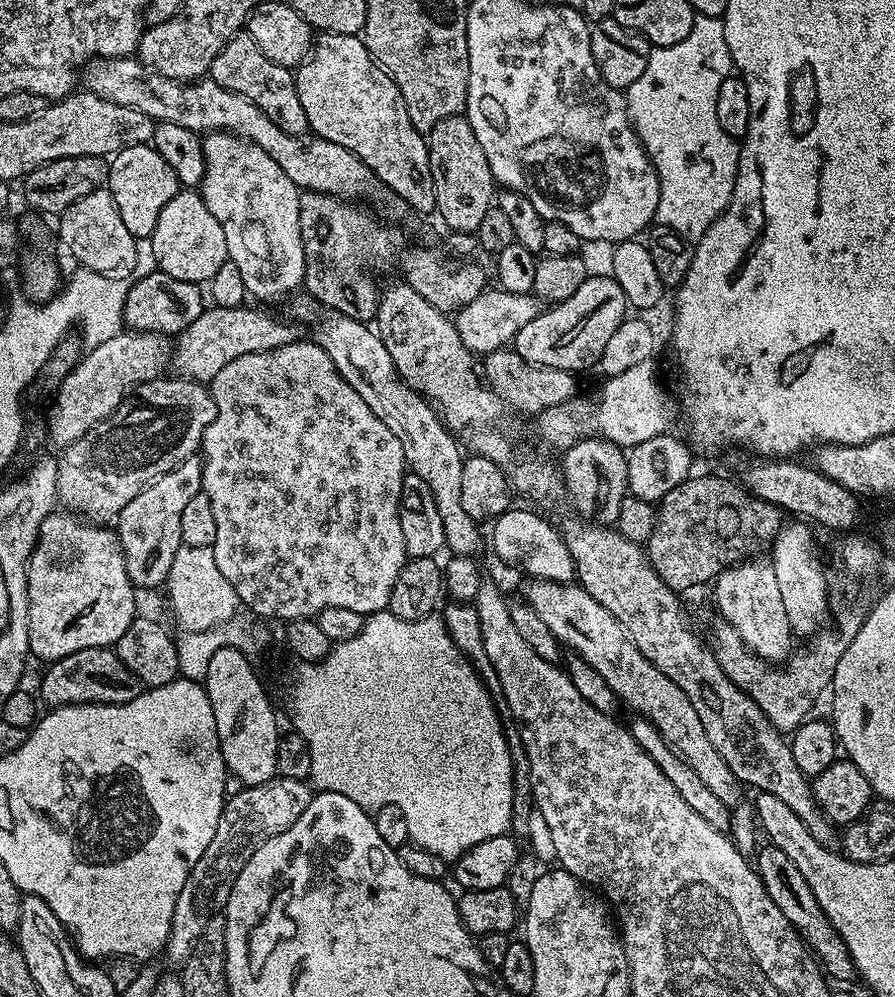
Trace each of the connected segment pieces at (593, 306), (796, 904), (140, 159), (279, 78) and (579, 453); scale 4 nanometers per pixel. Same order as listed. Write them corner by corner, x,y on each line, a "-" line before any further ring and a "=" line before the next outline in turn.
611,274
589,275
568,300
553,303
549,308
552,308
549,312
540,311
534,322
526,322
518,330
514,351
531,364
554,366
573,374
581,374
599,361
606,342
610,342
614,330
618,330
630,312
627,296
=
771,844
764,845
755,855
754,866
763,882
771,901
782,914
786,915
788,923
795,926
796,930
804,937
807,947
817,957
825,975
833,981
855,979
856,971
853,966
853,960
850,958
849,951
846,950
845,942
837,931
834,930
833,924
825,916
818,900
814,897
814,892
806,883
805,878
798,871
798,866
790,861
786,854
782,853
777,847
=
139,144
123,148
111,157
106,187
114,198
114,206
118,206
118,214
122,214
126,230
130,230
130,234
136,237
137,241
144,242
152,237
162,208
181,191
182,185
178,182
174,170
166,166
162,154
158,154
156,149
148,144
=
247,30
237,32
230,42
214,58
210,79
218,82
226,90
234,90
234,94
242,94
242,98
250,98
278,130
286,130
286,134
303,136
309,131
306,110
302,110
302,102
298,102
298,90
296,89
296,77
293,69
278,66
278,62
270,62
262,50
258,50
258,42
=
581,438
563,453
562,475
567,495
577,513
584,518
595,518
605,525
617,523
619,510
628,491
628,458
620,445
599,438

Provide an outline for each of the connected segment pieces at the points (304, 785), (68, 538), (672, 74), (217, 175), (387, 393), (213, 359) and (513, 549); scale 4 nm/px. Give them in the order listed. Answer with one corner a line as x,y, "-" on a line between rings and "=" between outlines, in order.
277,778
267,780
265,784
244,786
240,792
225,799
222,818
218,818
218,830
214,830
214,838
210,838
206,854
198,858
194,870
190,870
190,878
186,878
186,886
182,886
182,894
178,894
178,902
174,902
166,956
176,966
183,965
190,958
210,918
223,913
230,890
234,890
234,882
238,882
238,874
242,874
242,866
250,862
254,850
258,850
258,846
262,846
262,842
271,836
285,832
290,825
298,822
306,806
310,806
313,795
314,789
308,780
=
53,510
42,522
36,548
32,551
32,557
28,563
28,589
30,590
30,653
43,662
61,660
66,658
66,654
74,654
74,650
90,650
91,648
112,648
126,634
126,630
131,626
133,620
138,615
138,589
126,574
124,565
124,551
120,545
120,537
116,535
111,527
101,526
96,522
89,522
79,515
68,510
=
697,15
694,26
682,42
665,48
653,47
646,70
626,89
628,116
650,162
660,179
660,197
655,223
677,232
683,240
701,240
710,226
732,203
738,174
740,144
737,137
718,126
718,86
733,75
732,55
726,46
724,21
718,16
=
209,132
203,137
206,174
202,195
210,213
224,227
228,259
238,266
249,297
276,300
287,292
295,293
304,283
304,247
298,218
301,189
297,188
286,173
262,146
254,146
235,132
=
307,294
300,295
295,297
297,300
292,304
291,319
316,328
315,344
330,354
330,362
334,362
338,374
346,378
362,402
366,402
366,406
370,406
370,410
374,410
374,414
378,414
378,418
390,426
394,438
402,442
405,465
411,475
425,484
430,494
434,494
434,502
438,502
438,514
442,514
442,526
446,530
445,545
453,548
451,551
457,556
476,556
480,548
481,525
462,508
461,483
466,456
457,437
449,431
440,412
400,379
394,361
376,330
333,308
317,304
=
205,307
204,312
198,314
198,318
194,318
194,322
190,322
190,326
186,326
186,330
175,339
171,362
174,372
176,368
175,375
186,380
211,382
218,370
236,358
242,358
242,354
262,354
301,339
301,329
295,323
287,319
275,320
268,312
248,307
=
513,506
491,525
492,548
500,560
505,560
514,567
524,567
529,577
537,580
553,580
567,584
577,579
576,563
566,546
563,536
548,520
539,516
541,513
527,512
524,508

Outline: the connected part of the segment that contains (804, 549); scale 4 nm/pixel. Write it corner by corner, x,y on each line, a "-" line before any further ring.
800,518
793,519
791,522
783,523
780,532
771,541
770,563
778,578
778,590
782,593
782,602
786,606
786,614
790,618
793,633
812,634
818,628
816,620
824,620
828,616
830,580
829,577
828,580
824,577
824,568
816,557
816,540
811,532
813,529

